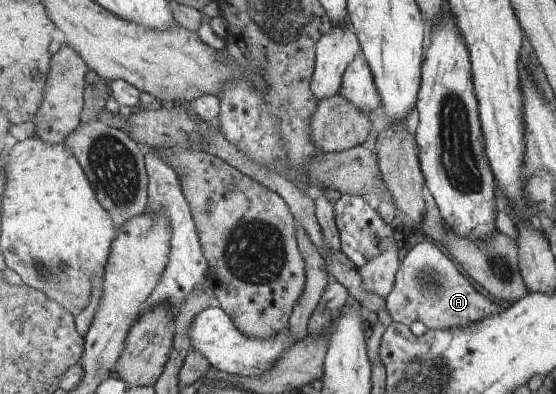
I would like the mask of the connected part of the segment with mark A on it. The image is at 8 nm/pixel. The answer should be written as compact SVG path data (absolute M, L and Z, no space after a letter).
M426 238L403 257L395 287L386 297L393 322L409 326L421 321L429 330L448 330L470 326L506 310L479 293L443 250L442 245Z

